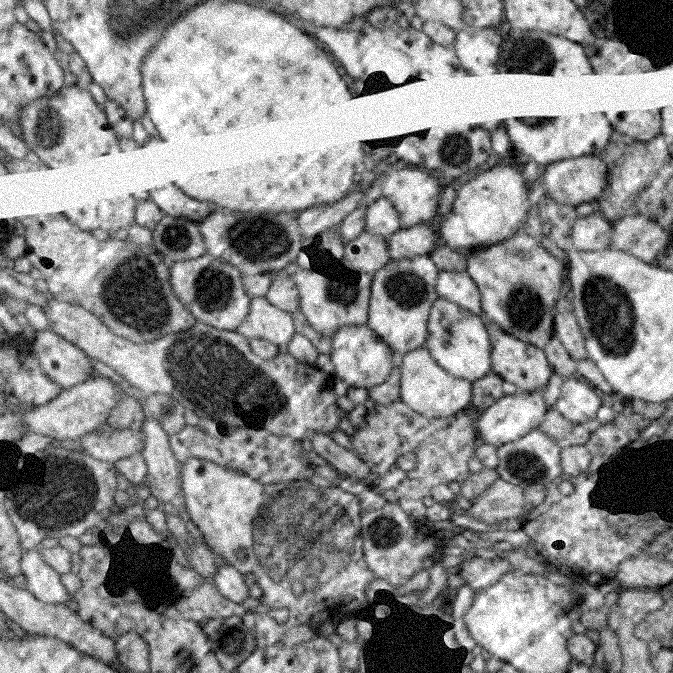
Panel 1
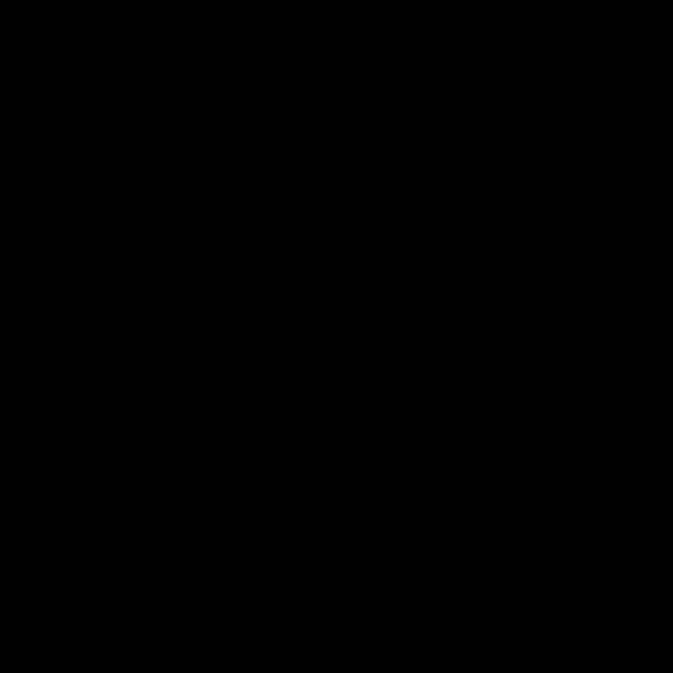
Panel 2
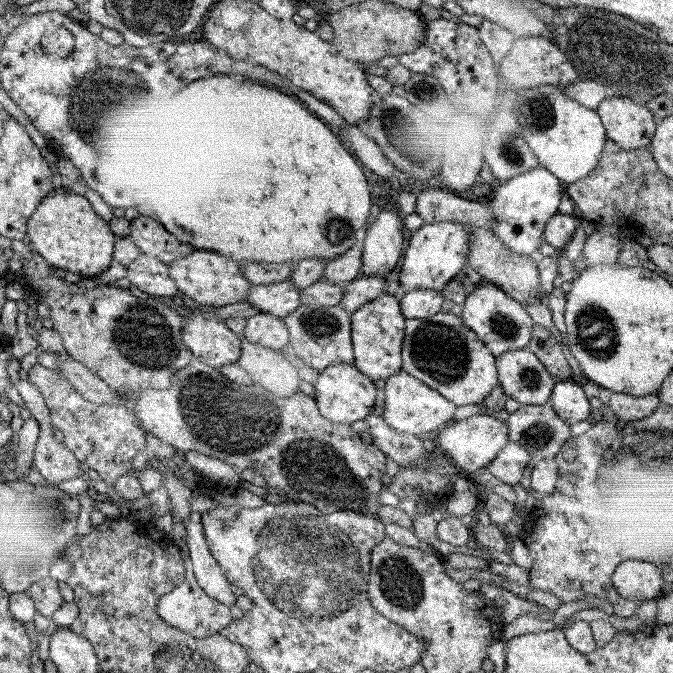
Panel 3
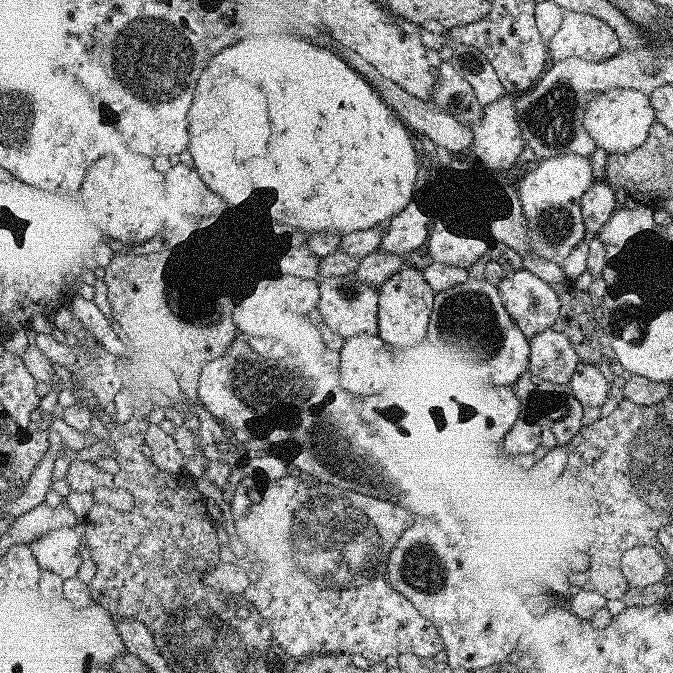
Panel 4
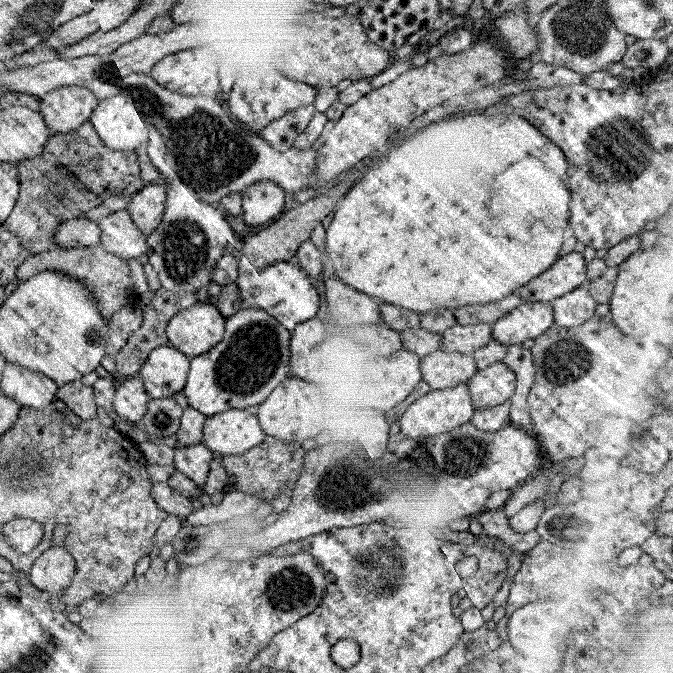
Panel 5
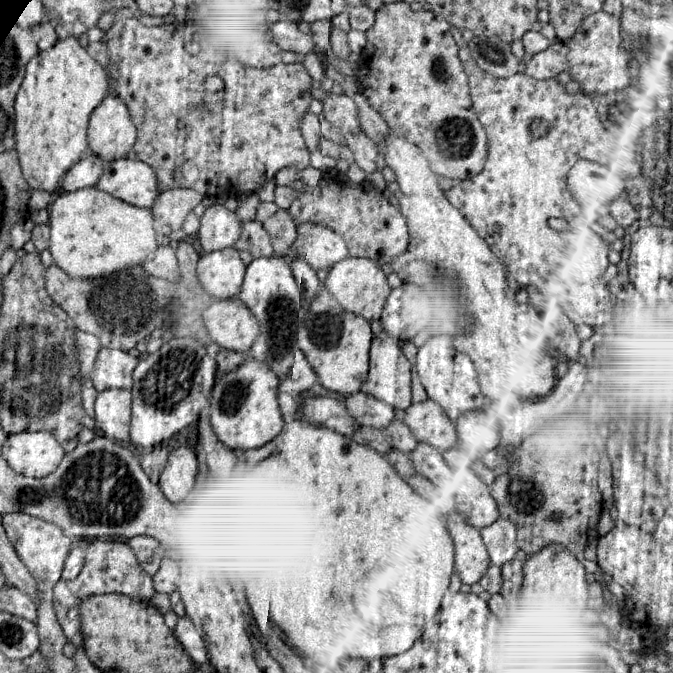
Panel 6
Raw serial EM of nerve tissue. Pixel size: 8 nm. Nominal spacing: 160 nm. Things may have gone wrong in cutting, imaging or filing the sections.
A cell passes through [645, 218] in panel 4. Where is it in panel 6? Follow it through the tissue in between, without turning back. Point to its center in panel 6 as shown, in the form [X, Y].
[111, 367]

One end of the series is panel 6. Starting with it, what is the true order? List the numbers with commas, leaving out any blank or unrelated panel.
6, 5, 4, 3, 1

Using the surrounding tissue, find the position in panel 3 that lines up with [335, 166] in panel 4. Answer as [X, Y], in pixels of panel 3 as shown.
[296, 207]

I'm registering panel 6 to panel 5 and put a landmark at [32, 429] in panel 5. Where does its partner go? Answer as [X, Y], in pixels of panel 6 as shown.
[147, 154]

